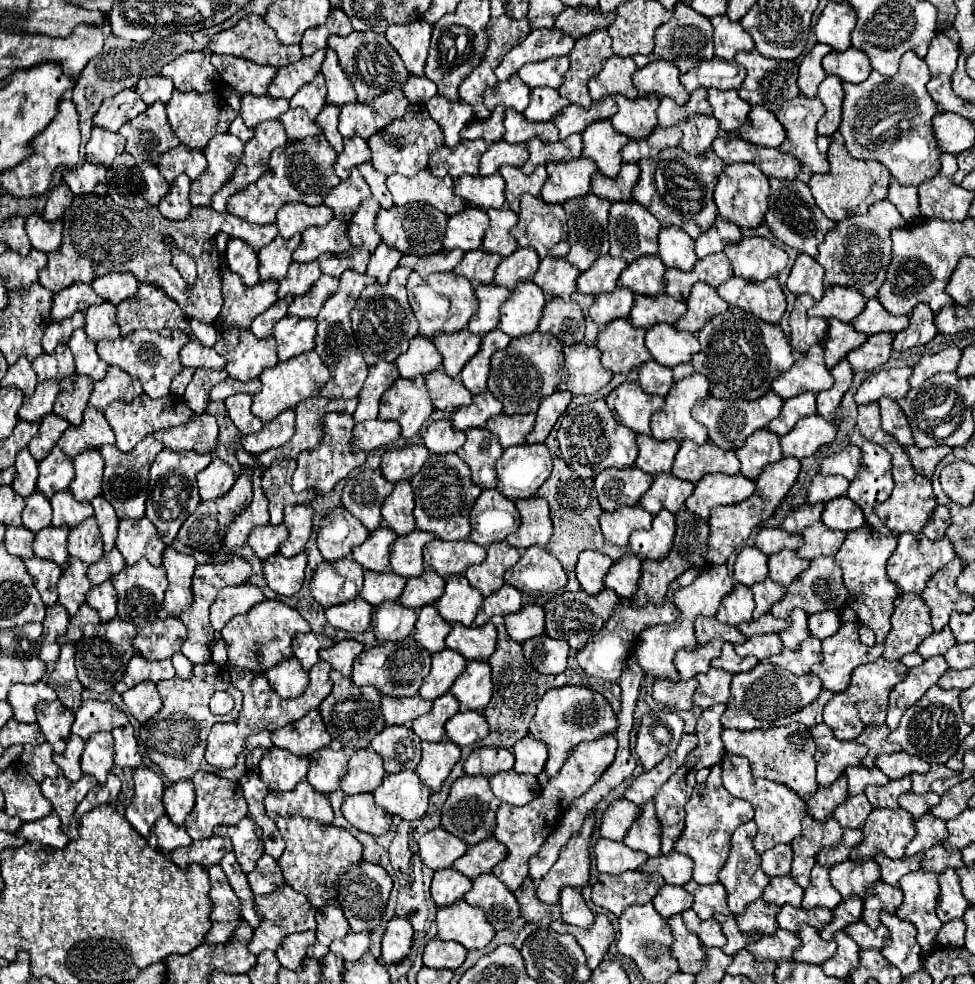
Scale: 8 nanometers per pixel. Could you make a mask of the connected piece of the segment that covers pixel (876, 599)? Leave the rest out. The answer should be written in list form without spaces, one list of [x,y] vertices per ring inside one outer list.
[[[864,523],[858,531],[848,533],[846,541],[842,543],[840,551],[834,557],[836,565],[842,569],[842,579],[844,579],[844,585],[848,589],[846,605],[856,611],[862,625],[866,625],[868,629],[874,631],[876,645],[884,643],[884,639],[890,631],[890,615],[896,607],[894,599],[898,595],[898,589],[886,577],[886,561],[894,553],[896,543],[898,543],[898,537],[874,535],[870,525]]]

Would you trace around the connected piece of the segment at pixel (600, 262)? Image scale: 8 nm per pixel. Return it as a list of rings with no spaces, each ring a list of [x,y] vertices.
[[[604,255],[592,263],[592,267],[578,277],[578,293],[582,295],[600,295],[616,289],[620,273],[626,269],[624,259]]]

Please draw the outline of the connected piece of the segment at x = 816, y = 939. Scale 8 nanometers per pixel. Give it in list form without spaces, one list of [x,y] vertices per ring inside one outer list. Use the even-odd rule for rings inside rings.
[[[802,925],[798,931],[802,947],[794,953],[794,959],[800,963],[822,965],[836,953],[836,941],[824,941],[818,931],[810,925]]]

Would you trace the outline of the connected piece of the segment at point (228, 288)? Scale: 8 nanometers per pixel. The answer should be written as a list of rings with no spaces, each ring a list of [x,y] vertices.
[[[224,267],[221,269],[221,284],[224,307],[220,317],[228,327],[236,325],[238,329],[248,329],[256,315],[264,313],[278,301],[276,281],[246,287],[236,273]]]

